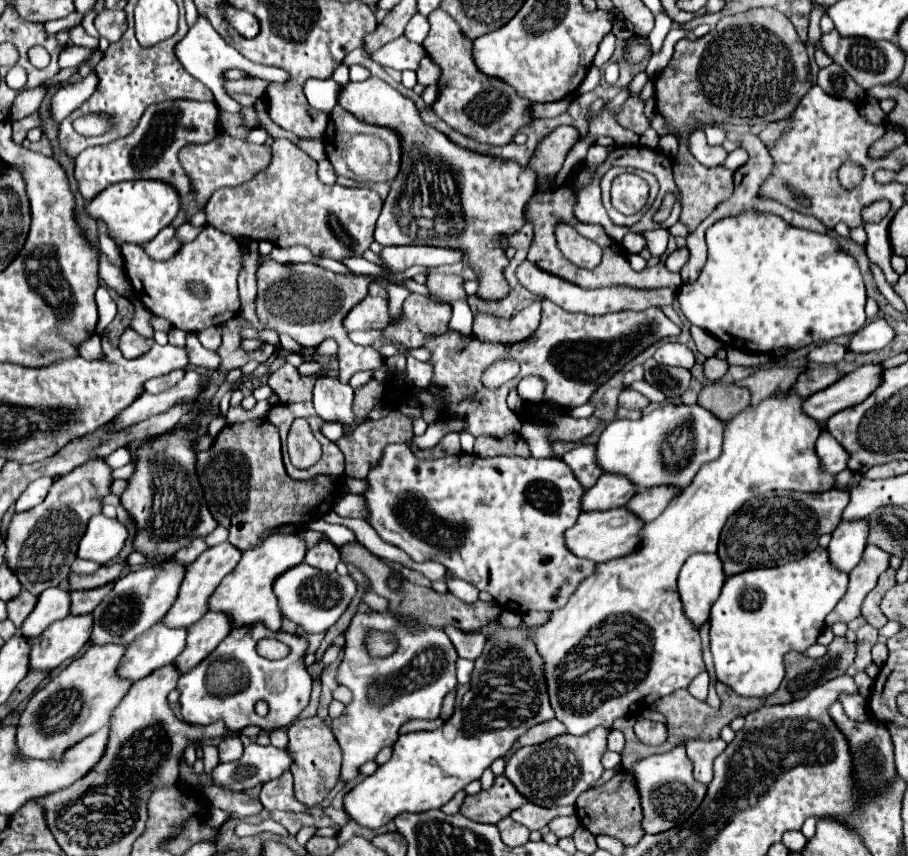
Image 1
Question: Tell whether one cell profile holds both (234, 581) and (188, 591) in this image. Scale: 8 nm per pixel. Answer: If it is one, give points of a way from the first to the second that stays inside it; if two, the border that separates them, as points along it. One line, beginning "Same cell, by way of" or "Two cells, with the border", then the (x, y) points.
Two cells, with the border (208, 611), (208, 601), (212, 593), (215, 591), (215, 588), (218, 588), (221, 580), (235, 569), (242, 553)

